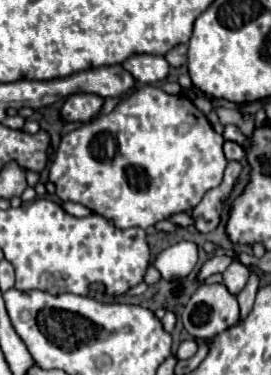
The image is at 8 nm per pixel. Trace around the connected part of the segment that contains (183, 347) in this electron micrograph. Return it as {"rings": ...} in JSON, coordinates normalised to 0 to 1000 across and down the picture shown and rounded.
{"rings":[[[672,909],[664,925],[657,925],[657,936],[649,936],[649,952],[657,957],[701,957],[701,952],[716,952],[723,931],[731,931],[723,909]]]}

